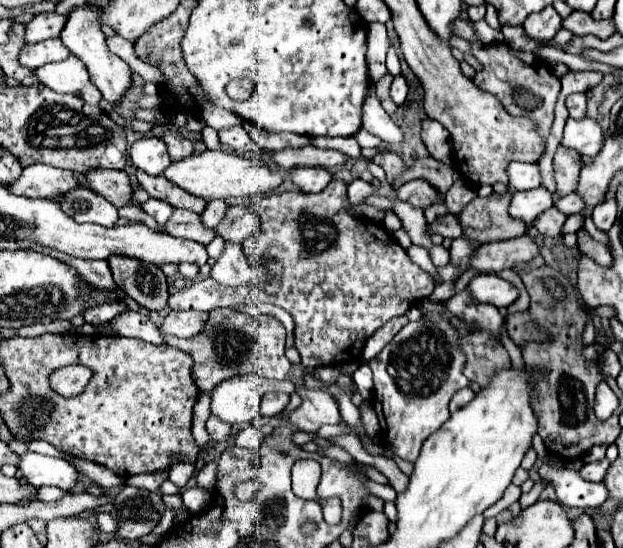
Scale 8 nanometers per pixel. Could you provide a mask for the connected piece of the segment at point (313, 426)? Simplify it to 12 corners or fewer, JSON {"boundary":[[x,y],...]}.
{"boundary":[[292,366],[292,382],[302,404],[280,416],[296,430],[318,432],[340,424],[334,398],[304,388],[306,372]]}

